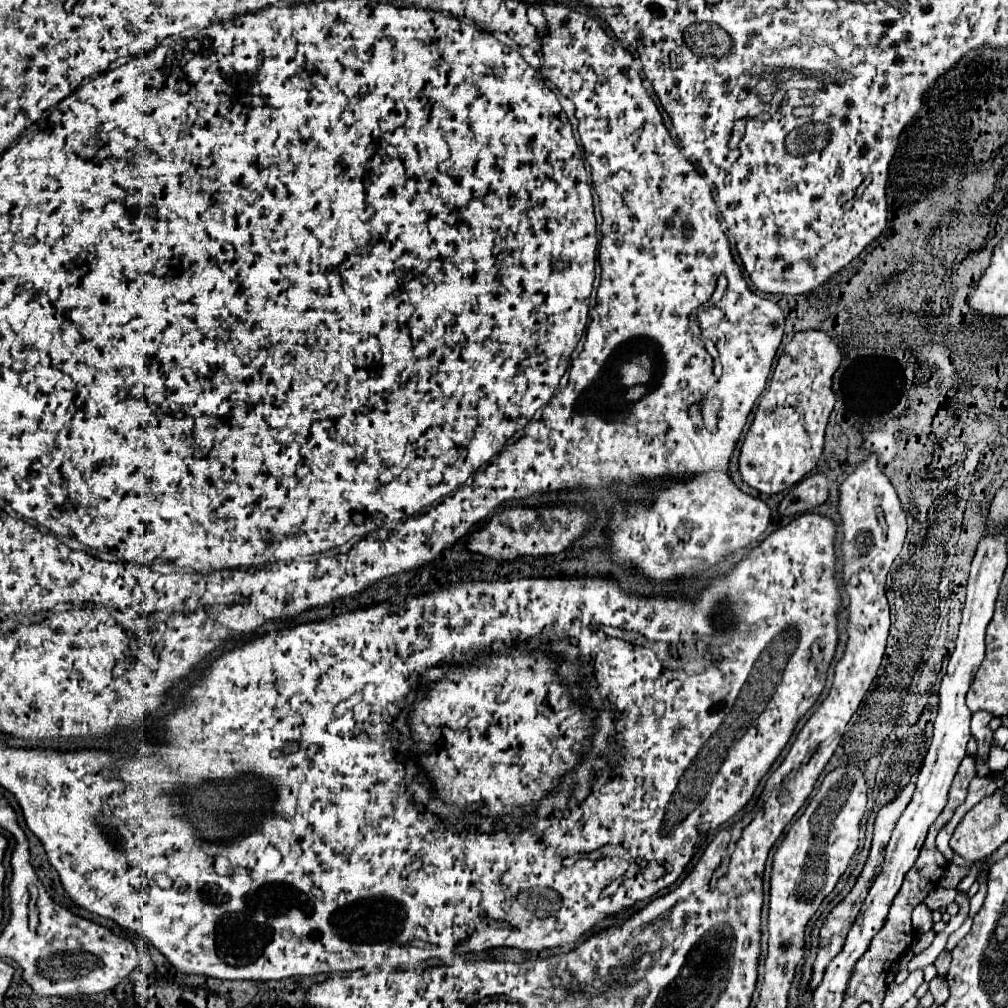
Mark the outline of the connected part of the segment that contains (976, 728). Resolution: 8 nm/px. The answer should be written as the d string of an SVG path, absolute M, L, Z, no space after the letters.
M989 711L973 713L971 733L977 737L977 743L979 743L979 753L977 753L979 759L987 759L987 755L989 755L989 743L991 743L991 737L993 737L993 731L989 729L989 721L993 717L995 715L989 713Z

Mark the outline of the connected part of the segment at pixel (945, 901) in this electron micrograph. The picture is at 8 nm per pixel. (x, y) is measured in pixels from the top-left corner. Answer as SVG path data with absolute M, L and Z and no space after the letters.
M937 887L935 891L931 891L925 899L925 905L931 909L931 911L937 911L941 907L947 907L955 901L955 889L945 889L945 887Z

